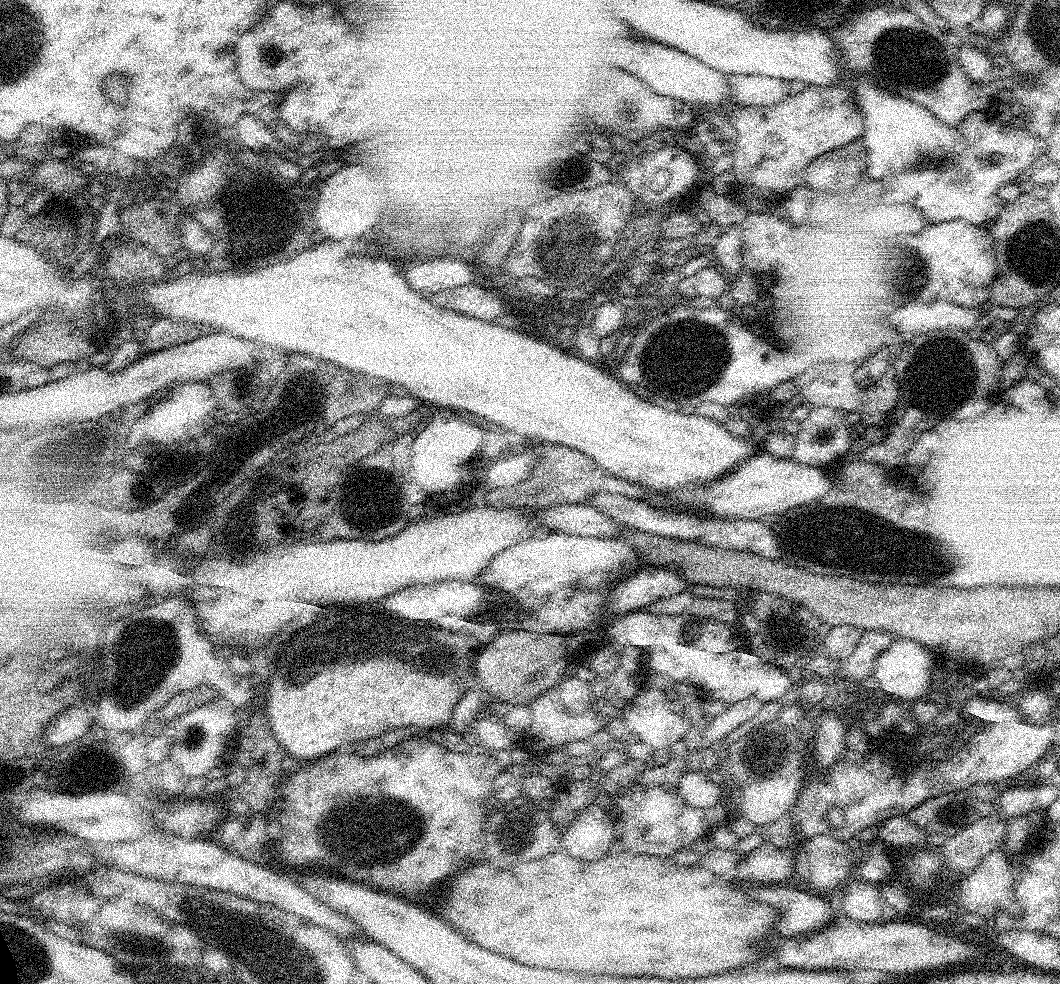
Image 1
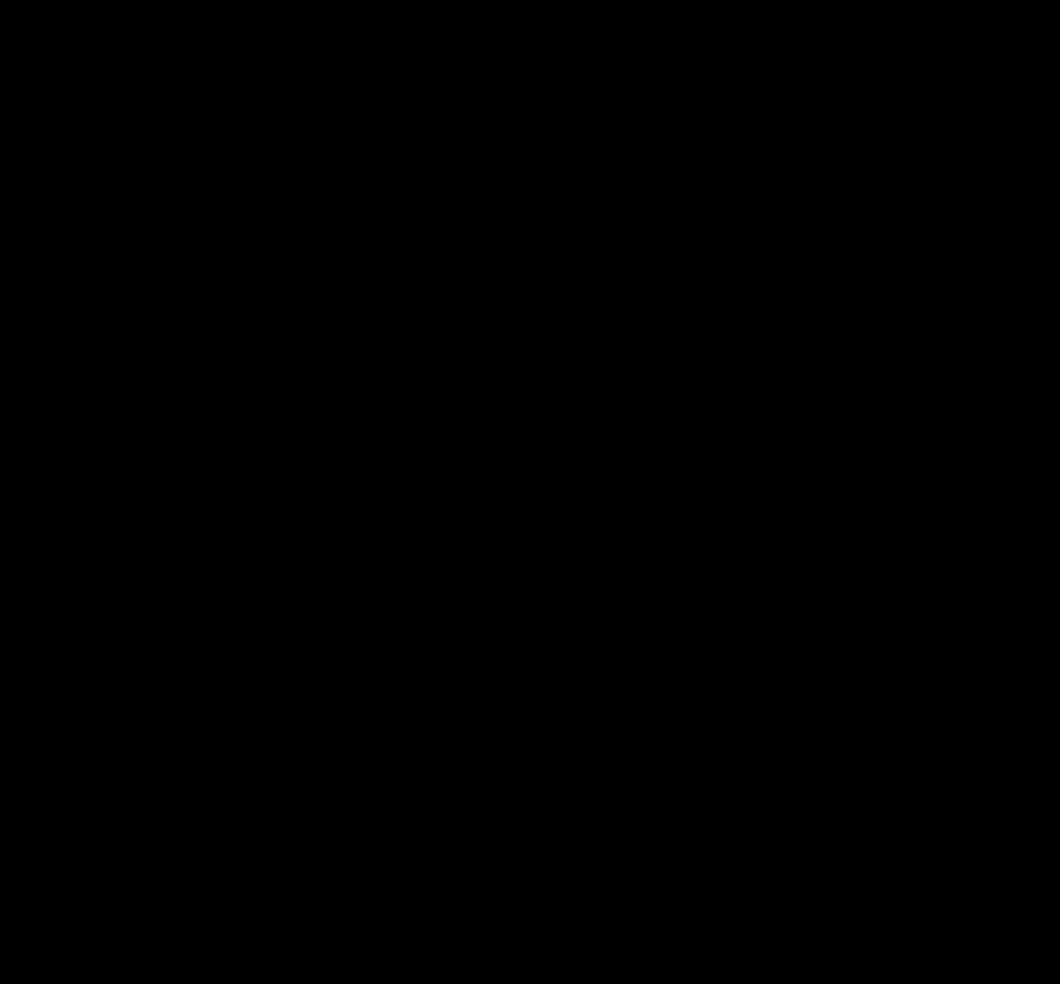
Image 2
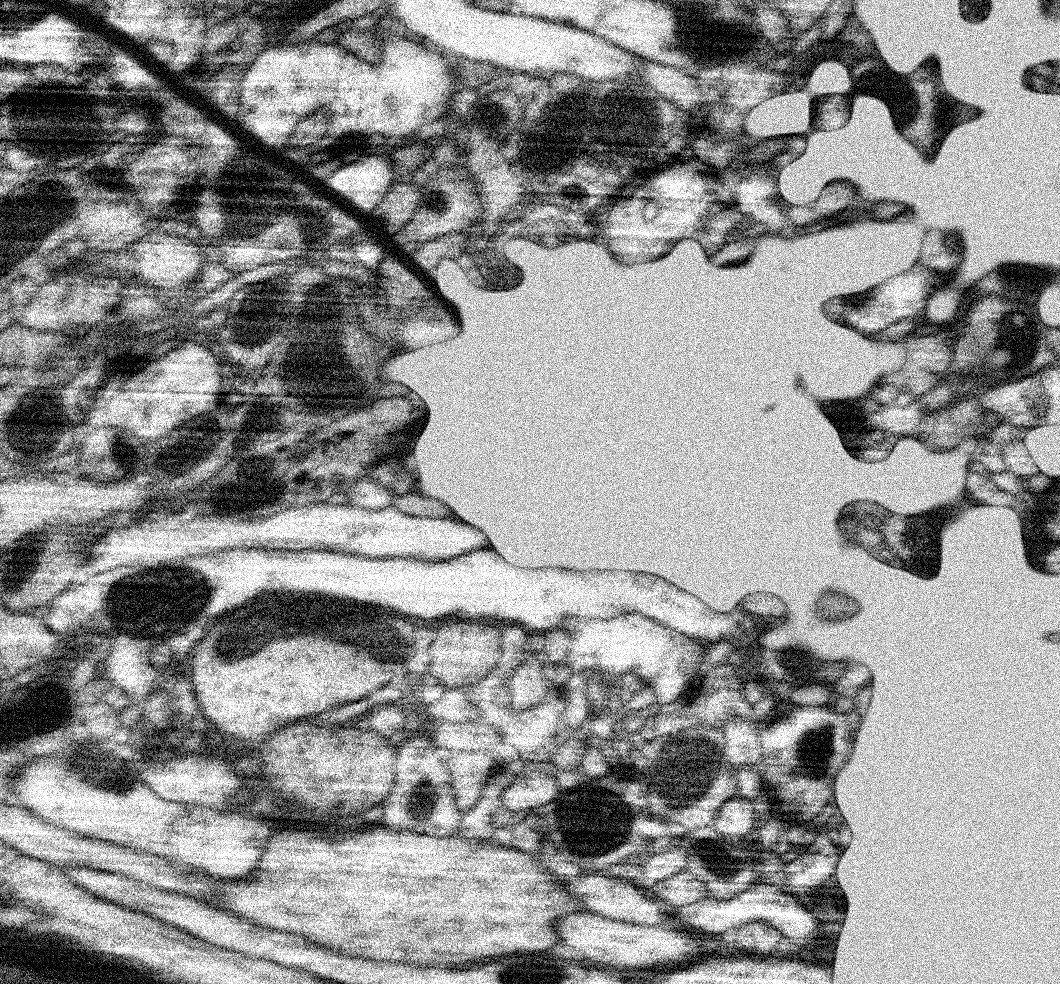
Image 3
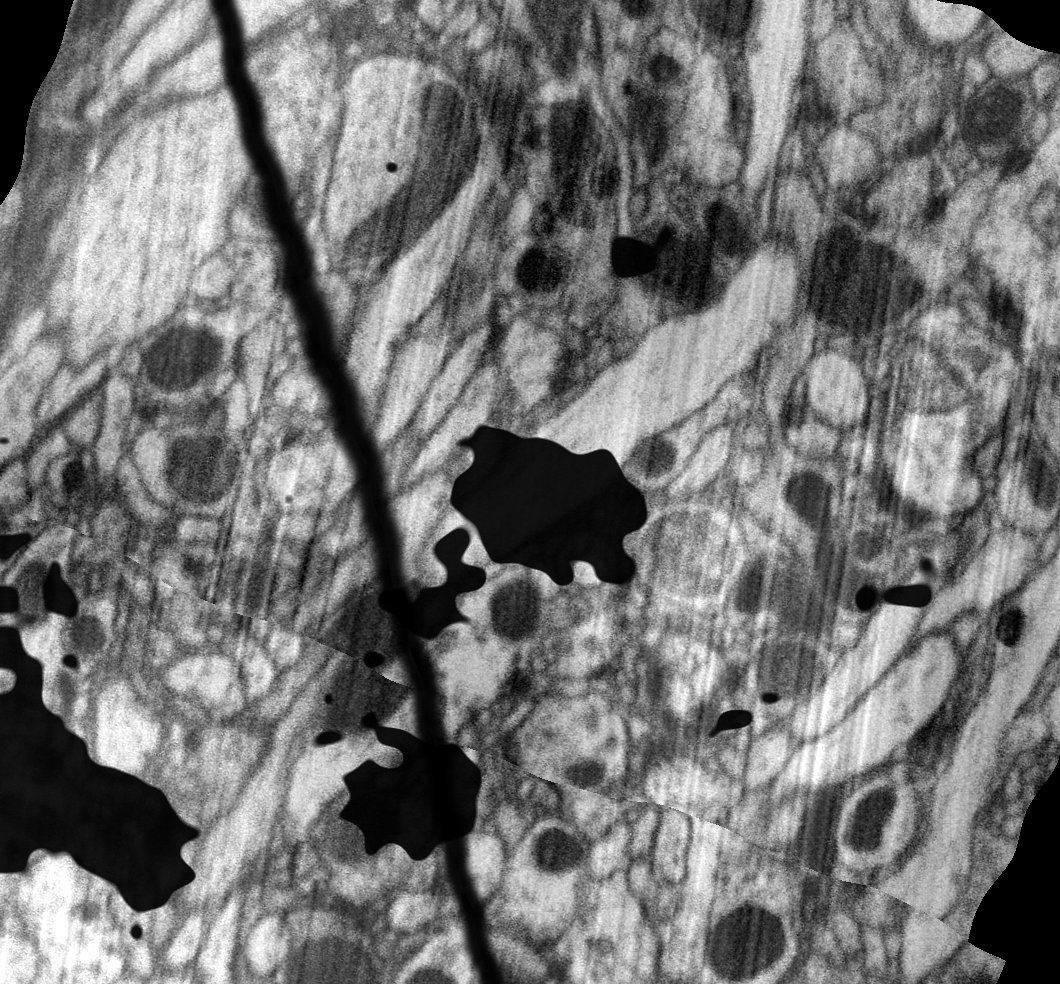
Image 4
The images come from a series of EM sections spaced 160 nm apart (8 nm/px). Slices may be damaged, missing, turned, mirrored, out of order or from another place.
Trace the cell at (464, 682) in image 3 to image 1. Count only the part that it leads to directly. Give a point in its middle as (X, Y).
(521, 664)

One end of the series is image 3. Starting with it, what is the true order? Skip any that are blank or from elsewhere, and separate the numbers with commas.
3, 4, 1

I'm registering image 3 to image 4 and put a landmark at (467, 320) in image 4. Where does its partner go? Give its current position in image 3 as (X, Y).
(417, 520)

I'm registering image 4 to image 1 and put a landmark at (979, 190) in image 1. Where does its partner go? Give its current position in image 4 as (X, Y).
(585, 958)

